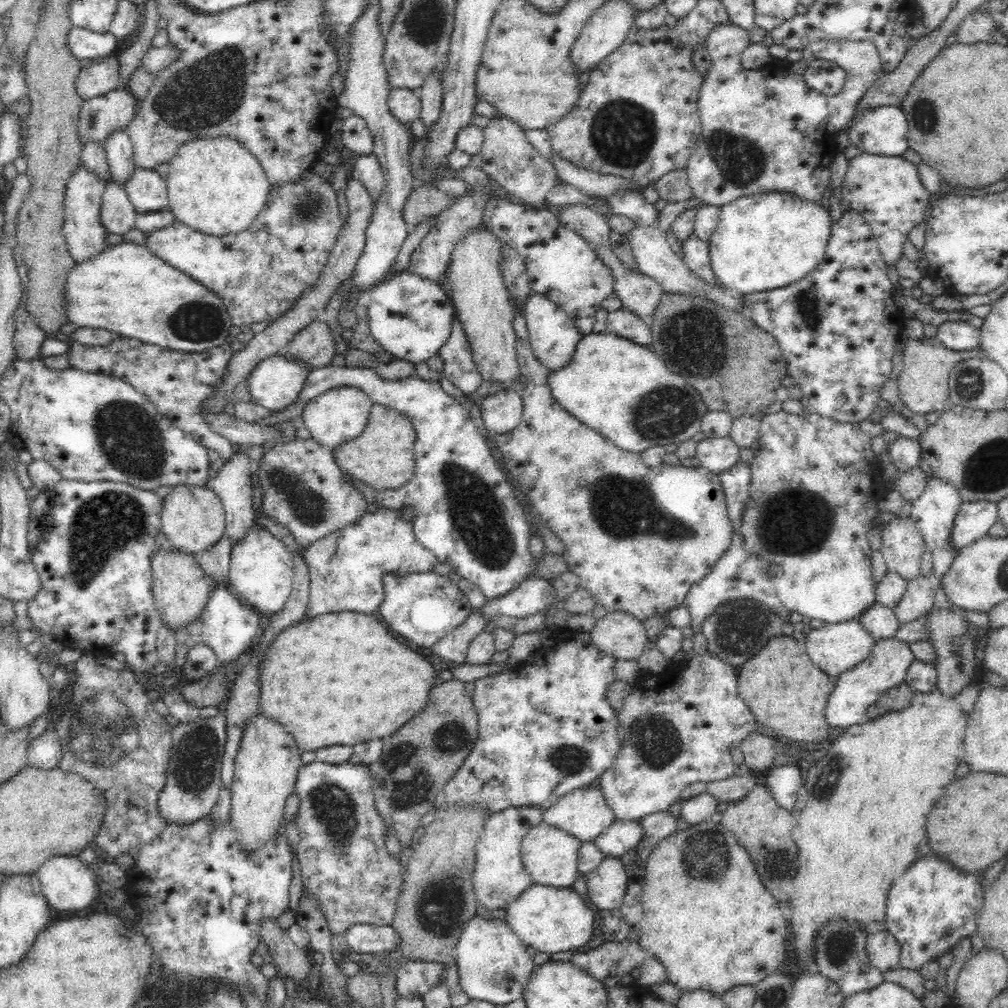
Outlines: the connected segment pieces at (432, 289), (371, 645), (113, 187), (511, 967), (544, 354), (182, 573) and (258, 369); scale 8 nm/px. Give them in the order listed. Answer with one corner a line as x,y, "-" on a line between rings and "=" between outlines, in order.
401,271
371,288
364,301
367,307
370,335
382,350
395,359
424,362
437,354
450,336
452,303
442,291
439,281
428,281
=
343,611
330,612
310,618
305,617
301,622
280,630
274,636
274,640
268,644
268,652
260,660
260,666
258,666
258,685
260,685
260,698
258,698
258,701
260,701
259,712
282,725
282,730
286,731
286,733
292,734
296,745
298,745
301,751
315,751
324,746
332,746
332,744
354,746
358,742
368,742
368,740
374,738
383,739
384,737
388,737
389,734
396,732
400,726
406,724
410,718
414,717
414,714
418,714
422,710
422,706
426,706
426,694
428,694
428,690
434,684
440,682
436,679
437,671
432,666
430,655
427,657
413,652
406,646
402,646
386,631
385,624
381,622
377,615
=
110,180
100,198
100,223
106,232
122,235
132,230
137,213
124,187
=
479,904
476,914
466,922
466,928
462,930
456,946
454,946
454,963
459,975
459,984
462,991
470,999
483,999
494,1005
504,1005
521,998
522,990
526,987
532,972
534,962
525,945
510,928
506,920
489,916
487,908
=
530,290
522,311
527,324
530,346
536,358
550,371
564,366
570,360
576,342
581,338
581,332
572,322
569,314
566,314
561,306
557,306
549,298
533,290
=
157,548
151,555
150,572
153,597
162,623
176,631
198,618
203,606
206,606
206,600
214,582
203,572
194,554
184,553
176,548
172,551
=
283,352
262,358
251,370
246,386
251,400
269,411
290,406
308,376
309,369
286,359

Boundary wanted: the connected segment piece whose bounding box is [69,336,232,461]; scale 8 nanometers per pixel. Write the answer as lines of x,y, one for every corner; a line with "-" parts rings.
118,336
106,346
88,346
79,342
70,343
70,367
116,377
130,383
138,392
148,397
158,412
174,421
196,442
206,448
213,448
226,461
232,454
232,443
214,432
200,413
200,404
206,396
214,394
218,380
224,376
232,350
228,343
198,352
172,350
155,344
142,342
137,338

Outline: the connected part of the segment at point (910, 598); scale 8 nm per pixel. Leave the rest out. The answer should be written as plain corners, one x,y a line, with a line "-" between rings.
918,575
907,581
902,598
892,606
899,625
904,625
926,615
934,604
936,586
930,579

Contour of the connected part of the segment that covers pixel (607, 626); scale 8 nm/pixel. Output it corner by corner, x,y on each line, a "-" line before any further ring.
621,611
608,612
589,633
594,646
617,660
637,660
649,641
643,622

